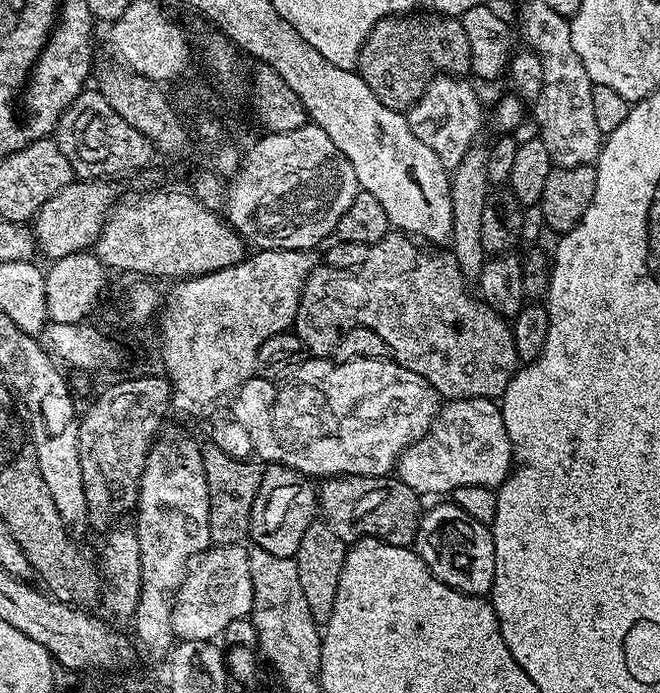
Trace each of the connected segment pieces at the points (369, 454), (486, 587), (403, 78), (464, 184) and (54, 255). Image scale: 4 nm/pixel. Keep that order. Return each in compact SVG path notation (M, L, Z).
M309 357L295 367L284 377L278 380L252 377L236 390L231 399L230 417L215 419L216 425L212 428L211 443L219 449L230 454L236 460L260 459L265 463L274 463L290 466L309 478L327 478L330 476L387 476L396 466L401 453L413 442L422 439L428 433L428 427L435 420L437 412L442 407L442 397L432 388L430 381L419 377L414 371L407 370L396 361L385 358L380 359L356 359L350 361L337 361L325 357Z
M436 504L420 517L414 550L438 579L467 596L487 597L494 582L494 538L489 525L470 518L456 504Z
M401 14L388 16L385 20L379 20L370 30L366 42L360 51L358 71L360 77L374 90L374 98L382 102L382 106L390 106L390 110L407 113L409 108L422 98L428 83L437 74L451 74L463 77L471 69L470 42L466 38L463 19L455 16L442 16L439 14L425 15L425 20L417 14Z
M477 142L466 150L462 162L451 169L450 179L452 189L452 238L450 241L450 252L455 256L461 273L468 282L475 281L480 275L482 266L486 259L486 253L482 246L482 210L486 210L486 202L490 185L488 183L488 159L490 158L490 147L487 143Z
M73 179L72 183L58 190L58 194L48 202L34 217L34 235L39 251L48 255L49 261L66 258L66 254L74 254L91 249L100 237L105 220L117 203L115 183L103 180Z

